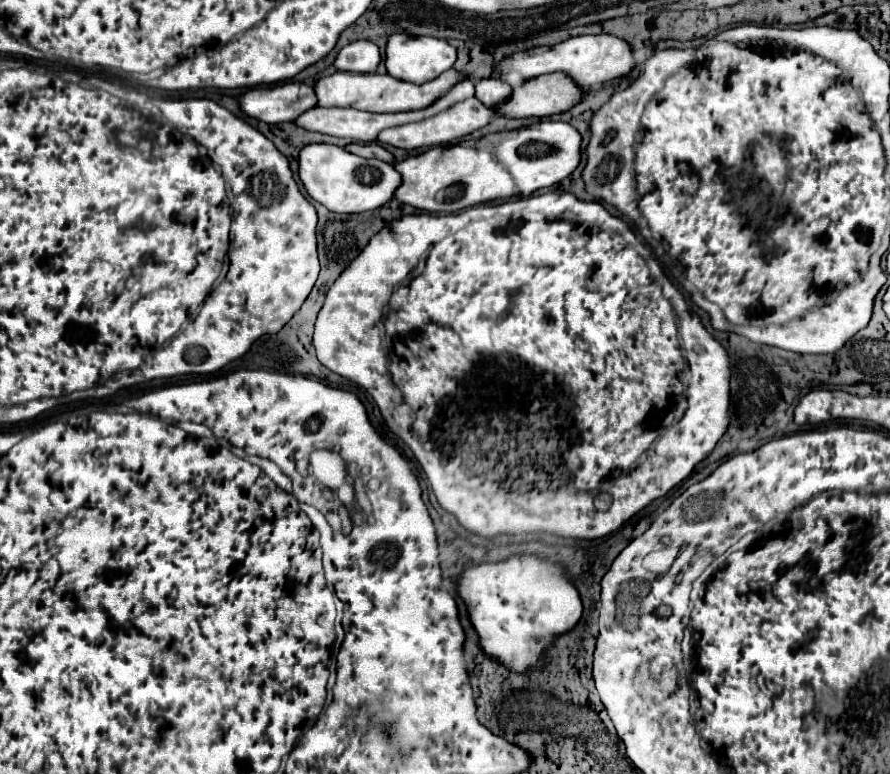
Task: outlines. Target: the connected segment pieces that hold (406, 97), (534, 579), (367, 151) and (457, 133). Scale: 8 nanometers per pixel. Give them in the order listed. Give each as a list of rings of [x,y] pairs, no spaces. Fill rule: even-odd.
[[[451,69],[439,75],[433,81],[427,81],[423,85],[399,81],[391,75],[379,75],[379,73],[335,73],[329,77],[321,77],[315,81],[315,93],[317,93],[317,107],[353,107],[369,113],[399,113],[399,111],[415,111],[431,105],[439,95],[449,91],[457,81],[465,79],[463,73]]]
[[[517,555],[501,563],[467,565],[459,577],[457,593],[467,603],[483,651],[517,673],[525,673],[527,667],[539,669],[539,657],[545,647],[557,635],[573,629],[583,613],[579,593],[561,567],[533,555]]]
[[[353,143],[353,145],[347,145],[349,151],[353,151],[355,155],[359,157],[375,157],[375,159],[381,159],[385,163],[395,163],[395,155],[389,153],[387,149],[383,149],[381,145],[377,143],[367,143],[367,145],[361,145],[361,143]]]
[[[471,97],[471,99],[465,99],[463,103],[457,103],[455,107],[449,107],[447,111],[441,111],[439,115],[433,115],[431,119],[423,119],[419,123],[407,123],[403,127],[389,127],[387,131],[381,131],[377,135],[377,141],[393,145],[393,147],[401,147],[401,149],[419,149],[419,147],[449,145],[455,139],[461,139],[461,137],[465,137],[465,135],[481,129],[493,117],[495,117],[495,111],[491,111],[489,107],[483,107],[483,103],[479,103],[475,97]]]

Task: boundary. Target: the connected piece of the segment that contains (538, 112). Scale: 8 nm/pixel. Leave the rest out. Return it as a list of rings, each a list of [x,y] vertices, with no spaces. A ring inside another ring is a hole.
[[[557,71],[551,75],[539,75],[539,79],[529,79],[523,81],[521,85],[513,87],[511,99],[507,103],[501,103],[499,107],[493,107],[497,113],[511,117],[511,119],[529,119],[529,117],[551,117],[557,113],[565,113],[571,107],[575,107],[577,103],[583,101],[583,97],[587,95],[587,89],[583,89],[581,85],[577,85],[571,75]]]

